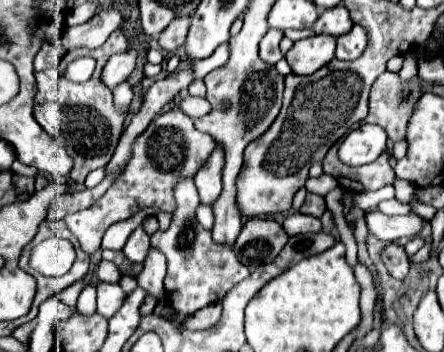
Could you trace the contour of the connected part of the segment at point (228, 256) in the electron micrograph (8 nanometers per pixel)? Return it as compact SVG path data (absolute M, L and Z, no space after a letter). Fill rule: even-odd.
M183 179L175 185L175 199L177 199L177 211L173 213L171 227L167 231L157 231L155 235L151 235L151 245L163 251L167 257L165 295L175 313L171 321L177 327L183 327L181 319L193 315L195 311L207 305L219 303L233 285L237 285L249 275L249 269L243 263L239 263L231 247L219 247L219 243L211 239L211 231L203 229L195 219L195 207L199 205L199 195L193 179Z

